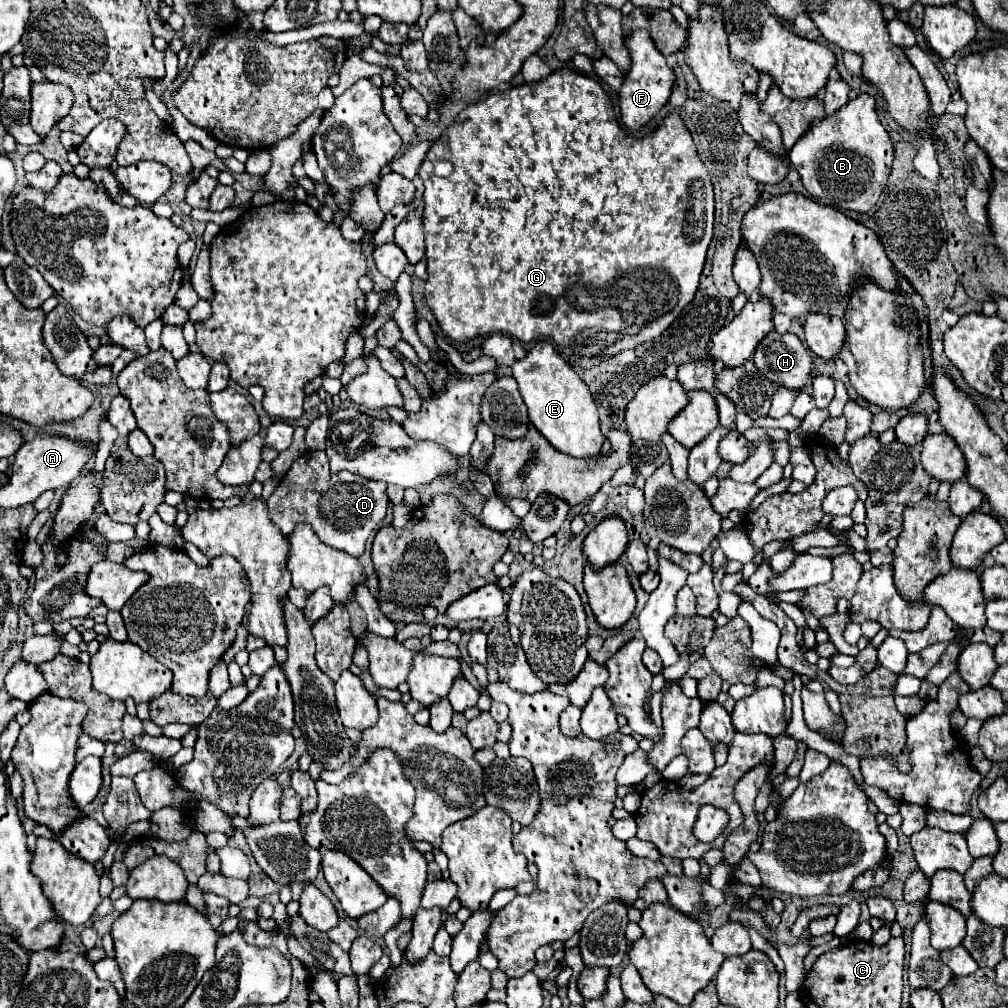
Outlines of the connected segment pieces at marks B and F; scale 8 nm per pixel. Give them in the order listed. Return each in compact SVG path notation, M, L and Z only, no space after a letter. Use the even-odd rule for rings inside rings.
M863 93L857 99L851 99L845 107L841 107L841 111L837 111L833 117L815 121L811 131L807 131L807 135L803 135L803 139L799 139L789 151L789 163L797 169L797 173L801 175L801 183L815 201L835 207L839 211L849 209L857 213L867 213L877 203L893 163L893 143L875 113L875 99Z
M639 29L639 31L635 31L635 35L627 37L627 49L631 53L633 63L631 63L631 69L619 91L619 99L621 99L621 119L623 119L625 127L635 133L635 131L643 129L669 101L671 89L675 85L675 73L673 73L673 69L667 67L665 57L659 55L657 47L653 45L653 39L649 37L649 33L645 29Z

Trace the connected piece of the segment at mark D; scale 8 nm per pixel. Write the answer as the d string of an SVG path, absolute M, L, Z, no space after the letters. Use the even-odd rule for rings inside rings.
M316 450L305 453L291 465L285 479L267 499L267 505L271 521L281 529L283 535L289 535L297 523L309 523L323 543L353 557L361 557L369 535L387 517L389 499L387 483L369 481L349 471L341 471L331 477L325 451Z

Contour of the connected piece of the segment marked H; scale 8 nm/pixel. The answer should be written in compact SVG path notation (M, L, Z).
M769 331L769 335L759 341L753 363L775 385L795 391L803 389L813 369L811 355L801 339L793 333L779 335L777 331Z

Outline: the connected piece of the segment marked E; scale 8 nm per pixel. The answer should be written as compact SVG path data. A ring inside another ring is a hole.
M535 343L533 349L527 351L525 359L511 365L511 371L527 405L529 421L557 451L579 459L589 459L601 453L605 435L599 429L599 415L593 395L551 343Z

